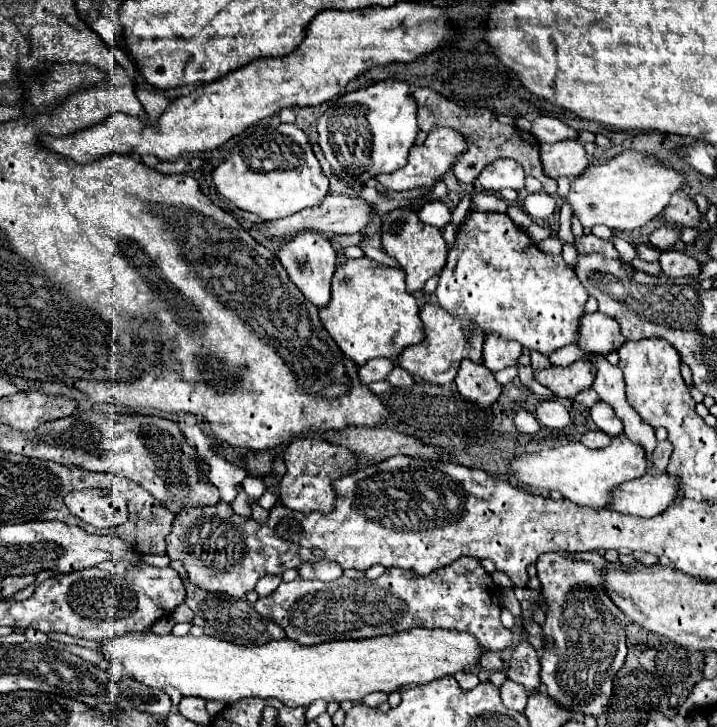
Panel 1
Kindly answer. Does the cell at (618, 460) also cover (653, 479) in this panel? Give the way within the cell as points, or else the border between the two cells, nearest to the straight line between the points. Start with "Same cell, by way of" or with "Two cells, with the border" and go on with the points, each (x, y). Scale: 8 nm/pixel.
Two cells, with the border (605, 509), (608, 502), (611, 502), (610, 492), (616, 486), (619, 486), (622, 482), (629, 482), (644, 476), (649, 467)

